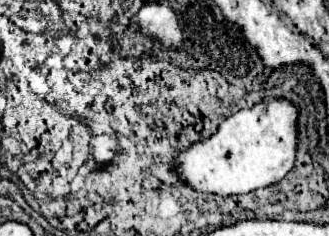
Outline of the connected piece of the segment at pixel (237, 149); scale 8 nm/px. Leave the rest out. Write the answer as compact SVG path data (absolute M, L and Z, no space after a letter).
M265 99L251 109L241 109L239 113L227 117L209 139L191 143L187 149L177 151L173 157L173 171L183 185L189 185L201 193L243 195L261 187L269 187L281 181L293 169L297 151L297 117L297 107L283 99Z

